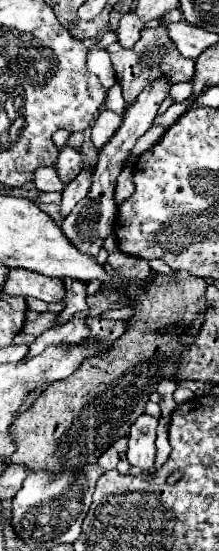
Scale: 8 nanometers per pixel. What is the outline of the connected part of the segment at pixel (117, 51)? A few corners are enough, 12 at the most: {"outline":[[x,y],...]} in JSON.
{"outline":[[142,29],[130,49],[112,43],[116,81],[128,105],[150,81],[194,77],[194,61],[166,29]]}

